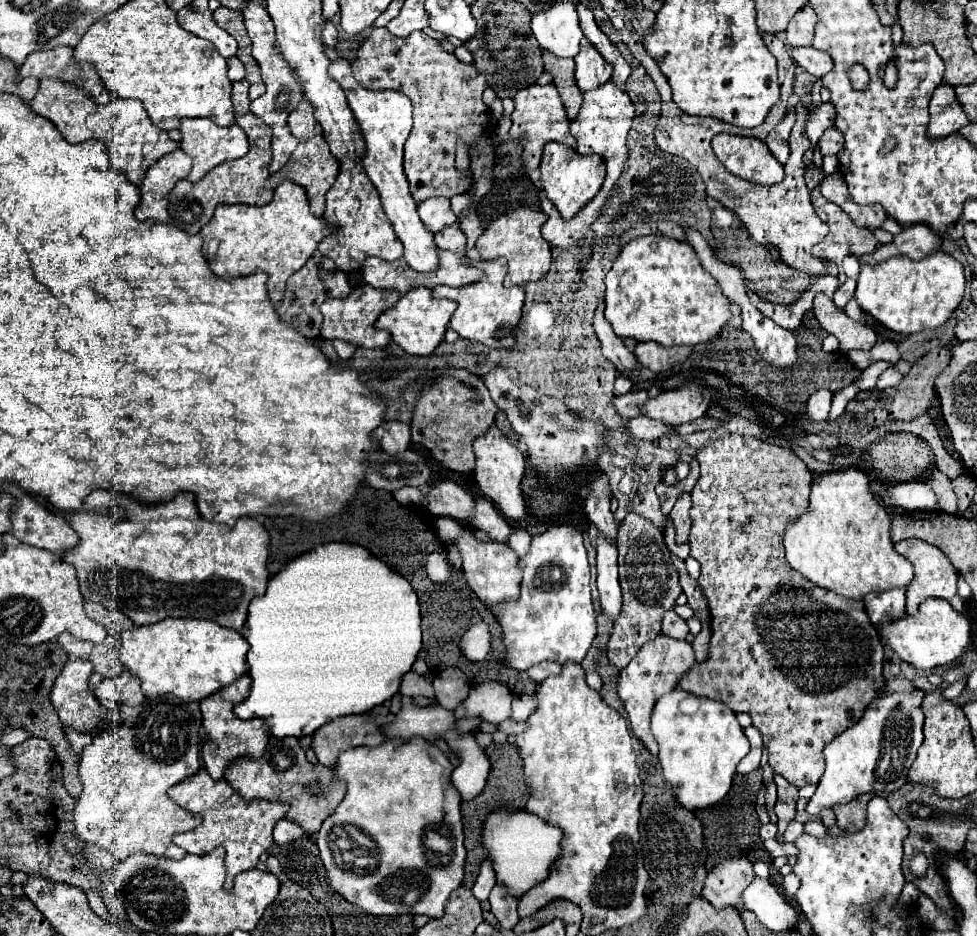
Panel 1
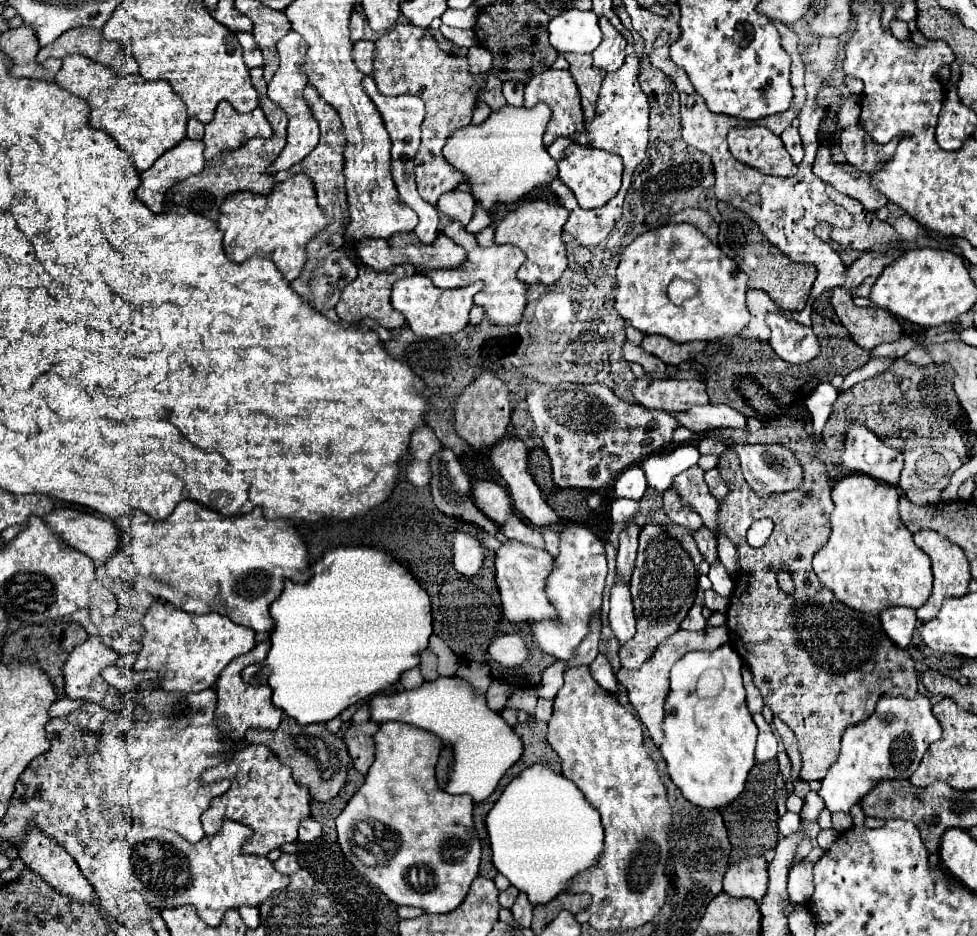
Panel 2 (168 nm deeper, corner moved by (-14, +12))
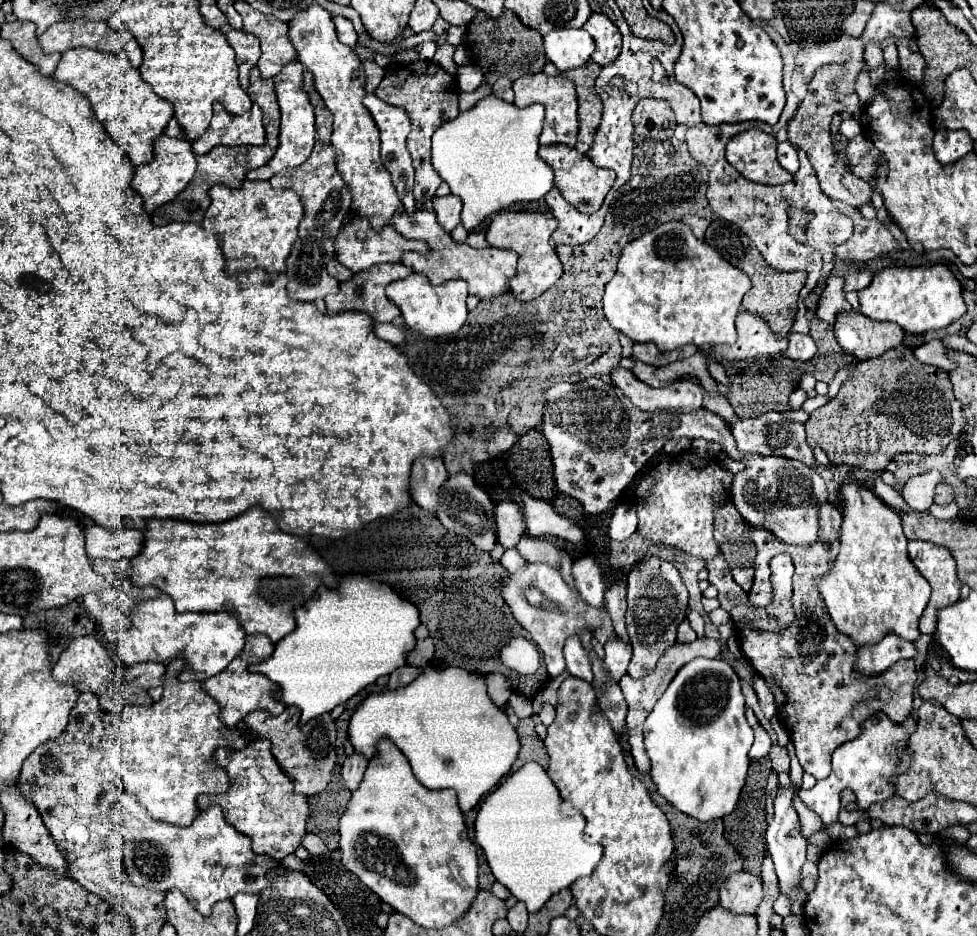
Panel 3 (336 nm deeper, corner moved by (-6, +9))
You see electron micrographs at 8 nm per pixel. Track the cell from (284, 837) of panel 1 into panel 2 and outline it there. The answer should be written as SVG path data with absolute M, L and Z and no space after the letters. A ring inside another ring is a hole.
M306 817L306 819L300 821L300 841L310 843L310 841L318 839L320 833L322 833L322 829L320 829L320 825L312 817Z

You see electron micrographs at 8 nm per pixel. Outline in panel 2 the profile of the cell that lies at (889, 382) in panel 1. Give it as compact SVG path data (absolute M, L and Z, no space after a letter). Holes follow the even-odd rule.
M920 347L912 349L910 353L906 353L904 359L906 359L908 363L912 363L912 365L928 365L928 363L932 363L930 355L928 355L924 349L920 349Z

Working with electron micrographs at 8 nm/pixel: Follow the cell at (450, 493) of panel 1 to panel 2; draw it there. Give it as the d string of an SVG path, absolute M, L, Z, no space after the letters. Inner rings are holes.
M472 481L470 491L472 491L472 499L478 505L478 509L494 523L502 525L508 513L512 513L512 501L504 487L492 481Z

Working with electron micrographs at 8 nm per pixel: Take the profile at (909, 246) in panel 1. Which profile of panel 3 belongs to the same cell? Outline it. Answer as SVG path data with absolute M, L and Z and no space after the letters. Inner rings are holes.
M830 276L826 288L820 296L818 308L816 308L816 318L820 318L822 322L828 322L830 326L834 326L838 314L852 310L852 306L844 300L842 284L844 284L842 276Z

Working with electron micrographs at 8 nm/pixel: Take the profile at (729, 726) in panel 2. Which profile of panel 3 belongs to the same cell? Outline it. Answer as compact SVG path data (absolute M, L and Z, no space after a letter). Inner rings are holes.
M696 658L680 668L644 722L644 748L652 764L650 776L658 794L664 796L676 810L702 822L712 822L732 814L746 782L752 728L744 716L744 694L740 686L742 682L738 674L722 658Z

